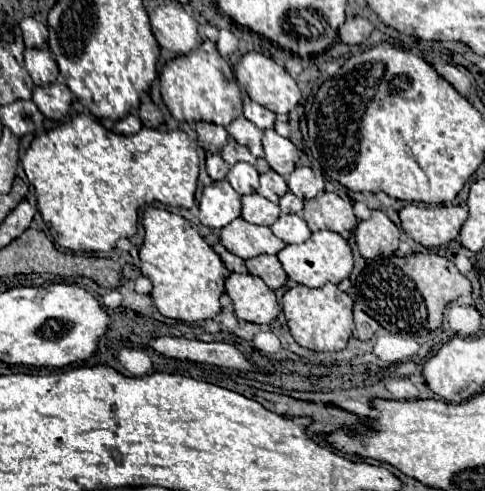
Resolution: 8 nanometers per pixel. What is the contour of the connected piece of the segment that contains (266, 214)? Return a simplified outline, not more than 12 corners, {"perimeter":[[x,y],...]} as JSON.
{"perimeter":[[259,194],[241,200],[241,216],[259,226],[279,218],[279,206]]}

